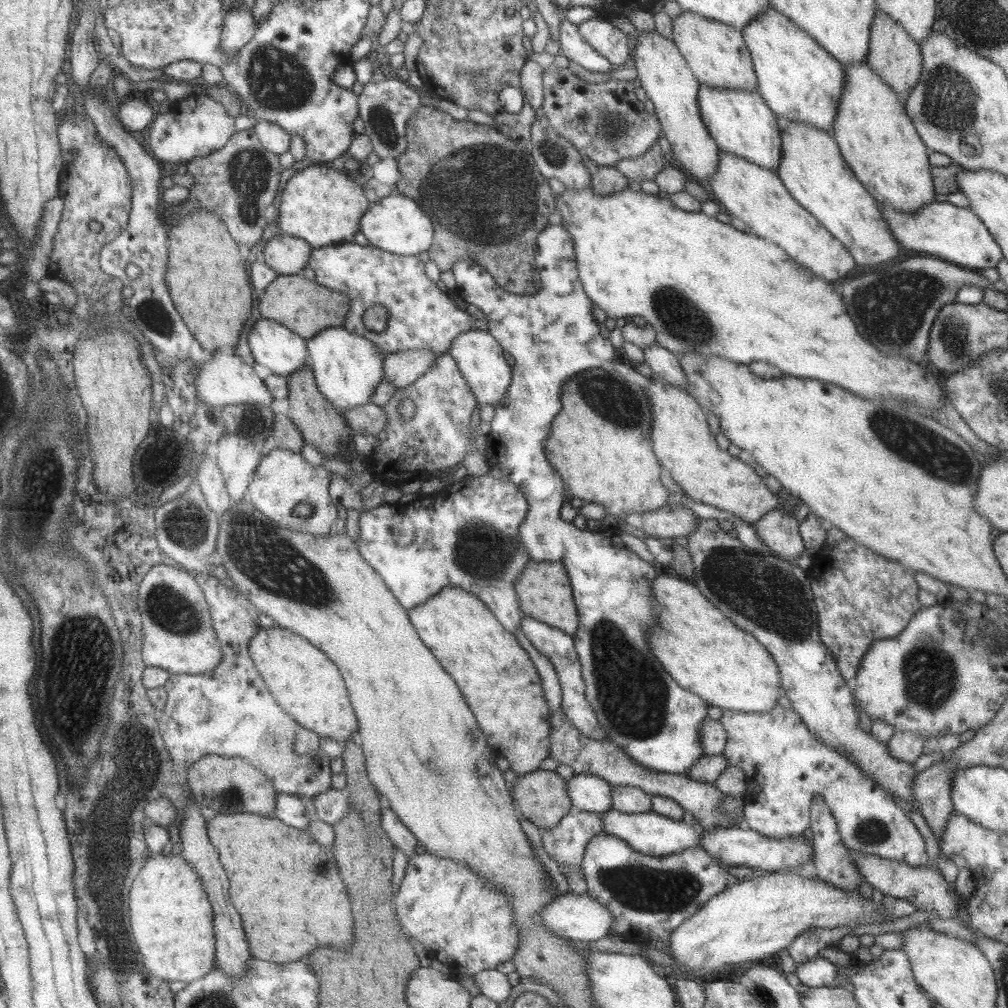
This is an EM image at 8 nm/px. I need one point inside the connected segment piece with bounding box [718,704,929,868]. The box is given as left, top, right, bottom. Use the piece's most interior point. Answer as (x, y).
(791, 766)

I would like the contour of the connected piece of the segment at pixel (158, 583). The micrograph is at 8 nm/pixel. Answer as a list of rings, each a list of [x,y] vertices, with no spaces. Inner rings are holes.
[[[173,565],[153,568],[153,572],[145,575],[144,582],[141,583],[138,604],[144,632],[142,653],[148,667],[162,668],[172,674],[203,674],[212,671],[224,659],[224,649],[221,648],[213,624],[208,598],[205,597],[205,592],[201,589],[194,573]]]

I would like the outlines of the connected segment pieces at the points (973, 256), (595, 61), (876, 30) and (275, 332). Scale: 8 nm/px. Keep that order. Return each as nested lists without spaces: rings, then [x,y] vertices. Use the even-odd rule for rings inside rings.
[[[933,199],[914,213],[902,213],[879,204],[883,220],[893,238],[907,250],[914,250],[930,257],[962,265],[965,269],[995,268],[1003,254],[985,225],[968,208],[957,208],[947,201]]]
[[[566,20],[559,23],[560,50],[566,59],[572,60],[589,72],[610,72],[614,66],[600,56],[587,42],[581,39],[577,25]]]
[[[875,10],[873,22],[869,25],[869,52],[865,58],[869,66],[883,79],[883,82],[897,93],[901,100],[908,97],[908,92],[917,82],[921,72],[922,57],[919,44],[915,44],[899,23],[885,16],[881,10]]]
[[[261,316],[251,329],[249,344],[257,362],[279,376],[291,376],[301,367],[311,364],[307,339],[276,320]]]

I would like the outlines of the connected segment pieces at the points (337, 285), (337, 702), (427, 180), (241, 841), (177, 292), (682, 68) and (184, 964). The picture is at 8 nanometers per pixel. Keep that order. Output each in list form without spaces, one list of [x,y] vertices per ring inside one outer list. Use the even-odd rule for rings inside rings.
[[[350,242],[350,243],[343,243],[343,244],[339,244],[339,245],[329,245],[328,247],[314,248],[313,249],[313,256],[312,256],[312,259],[310,260],[310,262],[308,263],[308,266],[314,271],[314,274],[315,274],[314,280],[316,280],[319,284],[323,284],[327,288],[331,288],[333,290],[336,290],[337,292],[344,292],[350,298],[350,300],[352,300],[352,310],[348,312],[348,318],[345,319],[344,327],[347,328],[349,332],[356,333],[359,336],[364,336],[367,340],[371,340],[372,343],[376,344],[378,346],[378,348],[380,350],[382,350],[383,352],[387,352],[387,353],[405,352],[405,351],[409,351],[409,350],[423,350],[424,348],[430,348],[431,350],[434,350],[434,352],[436,352],[436,354],[444,355],[445,353],[448,352],[449,347],[452,344],[452,340],[455,339],[457,335],[461,334],[462,332],[467,332],[467,331],[470,331],[471,329],[475,329],[475,328],[471,328],[471,322],[469,322],[469,318],[467,318],[467,314],[465,314],[465,312],[463,312],[463,310],[459,310],[459,308],[457,306],[455,306],[455,303],[451,302],[451,299],[449,299],[449,295],[446,292],[443,292],[443,290],[441,290],[441,288],[439,288],[439,286],[437,286],[437,284],[435,282],[433,282],[433,280],[431,280],[431,278],[429,278],[429,276],[427,276],[427,272],[425,272],[425,262],[421,262],[421,260],[419,260],[419,256],[409,256],[409,255],[402,256],[399,254],[392,254],[392,252],[387,252],[385,249],[377,248],[376,246],[373,246],[370,244],[365,245],[365,246],[360,246],[359,244],[356,244],[354,242]],[[373,306],[384,306],[388,310],[389,318],[387,321],[387,326],[386,326],[384,331],[374,332],[373,330],[369,330],[369,328],[367,328],[367,326],[365,326],[365,322],[363,322],[363,316],[365,316],[365,312],[367,312],[367,310],[369,310],[369,308],[373,308]]]
[[[275,625],[262,628],[252,638],[250,651],[269,690],[299,724],[305,724],[305,728],[321,737],[328,736],[343,744],[351,737],[358,737],[360,720],[344,676],[339,666],[317,645],[292,630]]]
[[[425,103],[408,124],[408,150],[397,160],[403,176],[396,192],[417,200],[429,216],[433,216],[436,239],[428,255],[443,272],[451,270],[457,261],[477,260],[502,289],[513,294],[533,294],[542,287],[538,266],[533,258],[536,237],[548,225],[547,216],[556,210],[557,194],[547,185],[547,179],[539,174],[530,153],[521,150],[495,127],[474,124],[465,120],[453,120]]]
[[[240,812],[235,814],[219,813],[208,820],[208,835],[213,841],[213,844],[219,849],[221,860],[223,861],[225,870],[228,872],[228,877],[233,884],[233,902],[237,906],[237,910],[243,916],[245,933],[249,936],[249,945],[252,946],[253,957],[259,960],[269,960],[275,964],[287,964],[303,960],[311,957],[313,951],[321,946],[337,946],[337,948],[349,948],[355,940],[355,918],[353,918],[353,910],[351,910],[351,898],[349,892],[345,894],[345,884],[343,884],[344,877],[340,871],[340,864],[337,862],[336,856],[332,849],[321,846],[317,840],[313,838],[312,833],[307,829],[298,829],[282,820],[268,815],[259,813]]]
[[[201,209],[183,217],[178,223],[173,222],[169,230],[168,247],[171,252],[166,274],[167,284],[175,301],[177,310],[188,324],[195,339],[211,356],[219,349],[230,350],[239,342],[243,326],[251,321],[253,304],[253,285],[251,272],[246,260],[241,256],[240,244],[229,232],[228,224],[209,209]]]
[[[655,31],[641,32],[637,36],[637,43],[633,47],[633,62],[640,87],[655,107],[654,116],[660,123],[674,158],[698,181],[708,181],[715,172],[719,150],[699,117],[696,99],[699,82],[693,76],[689,65],[672,40],[659,36]]]
[[[157,855],[147,859],[145,866],[133,881],[131,887],[131,924],[137,940],[139,951],[143,954],[144,964],[155,976],[166,981],[180,980],[186,984],[207,976],[216,969],[217,964],[217,928],[215,926],[216,911],[208,892],[205,892],[204,881],[196,873],[196,869],[179,855]]]

